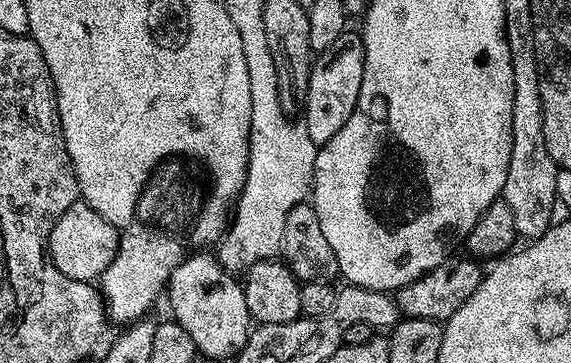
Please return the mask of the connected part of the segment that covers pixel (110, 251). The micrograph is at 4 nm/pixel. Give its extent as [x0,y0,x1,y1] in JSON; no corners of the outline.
[47,198,120,282]

